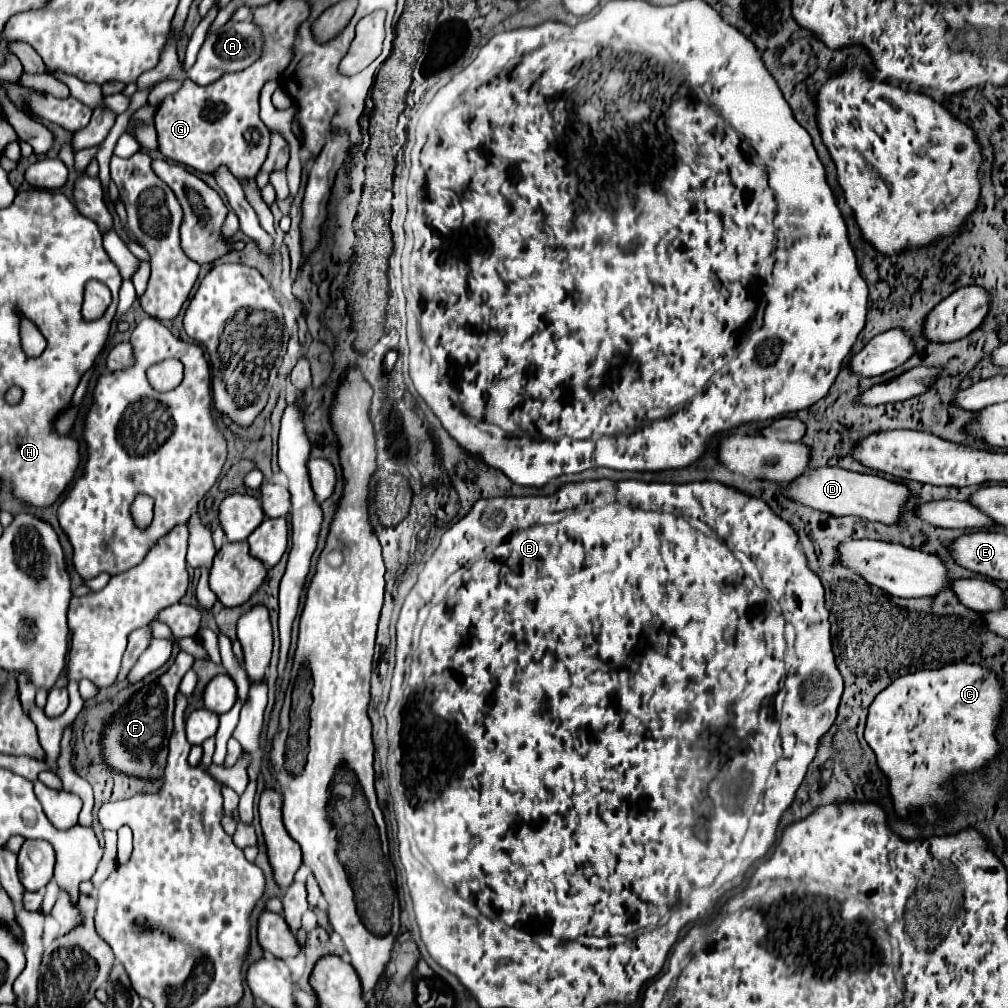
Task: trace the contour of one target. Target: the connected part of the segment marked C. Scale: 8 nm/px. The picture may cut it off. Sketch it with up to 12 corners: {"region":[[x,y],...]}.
{"region":[[919,670],[869,706],[865,740],[901,816],[1001,752],[1003,686]]}

